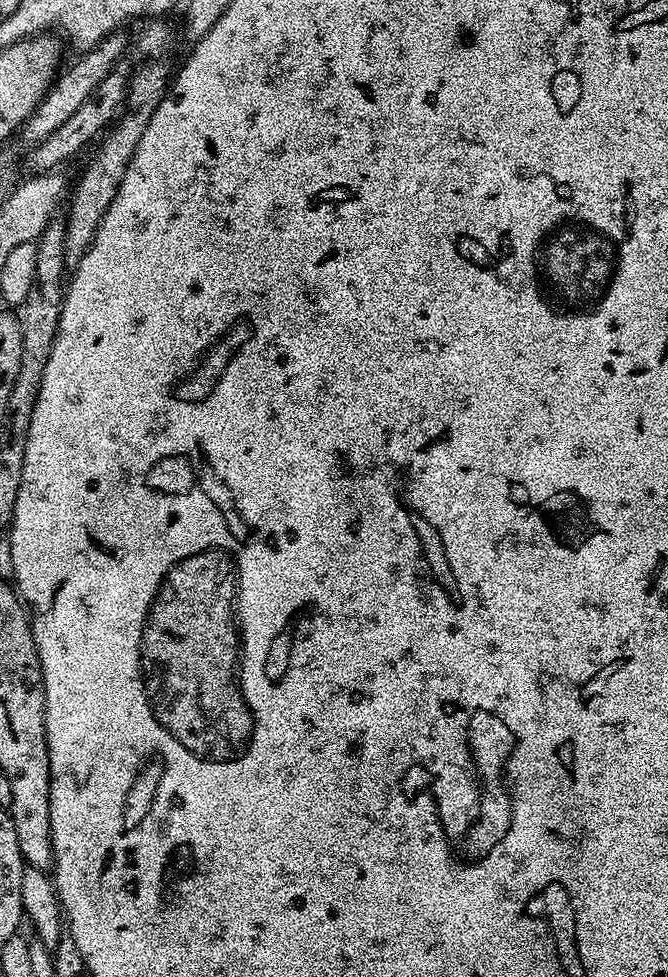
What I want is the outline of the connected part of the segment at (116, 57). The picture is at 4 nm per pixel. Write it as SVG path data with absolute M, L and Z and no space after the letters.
M117 30L102 42L98 42L88 52L79 53L75 57L77 60L73 62L72 69L69 72L61 71L57 75L32 117L24 123L22 136L32 140L31 142L39 142L45 140L50 134L54 134L54 130L58 130L58 126L62 126L62 122L66 122L78 110L78 106L82 106L82 102L86 102L86 98L90 98L90 94L98 90L102 78L106 78L106 74L113 72L123 61L120 59L124 56L124 34L123 31Z

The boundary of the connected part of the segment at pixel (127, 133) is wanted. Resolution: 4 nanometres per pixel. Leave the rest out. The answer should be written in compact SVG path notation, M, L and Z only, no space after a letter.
M117 119L103 133L99 143L95 145L95 148L97 147L96 153L93 154L92 161L85 166L84 173L81 174L80 181L76 184L76 189L73 192L71 189L70 198L72 194L72 201L68 204L68 216L66 215L64 220L64 229L66 230L64 259L69 265L75 266L86 254L86 250L102 222L104 211L108 209L110 202L114 202L114 194L118 194L118 186L136 153L138 138L142 134L144 126L143 119Z

